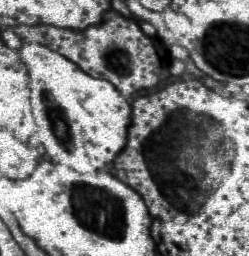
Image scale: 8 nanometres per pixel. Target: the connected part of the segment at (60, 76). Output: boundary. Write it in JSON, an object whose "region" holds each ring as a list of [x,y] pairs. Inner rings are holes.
{"region":[[[24,42],[20,48],[20,58],[28,68],[32,92],[34,92],[34,110],[40,124],[40,130],[54,130],[56,136],[66,132],[66,138],[52,138],[48,154],[52,158],[60,158],[66,154],[68,166],[78,172],[96,172],[112,164],[112,160],[122,152],[126,146],[128,126],[132,108],[128,100],[104,78],[94,78],[78,66],[64,58],[62,54],[42,46],[42,44],[28,44]],[[64,124],[64,130],[58,126]]]}

